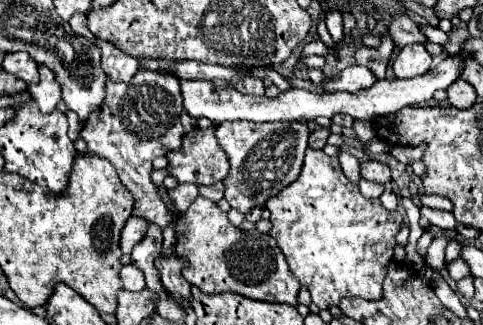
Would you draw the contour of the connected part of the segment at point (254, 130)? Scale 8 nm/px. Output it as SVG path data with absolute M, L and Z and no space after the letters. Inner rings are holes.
M225 122L215 128L217 142L229 158L229 174L223 180L225 200L239 212L265 206L265 200L277 196L285 186L297 180L307 148L309 128L301 122Z

